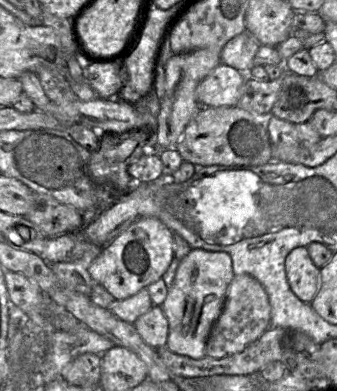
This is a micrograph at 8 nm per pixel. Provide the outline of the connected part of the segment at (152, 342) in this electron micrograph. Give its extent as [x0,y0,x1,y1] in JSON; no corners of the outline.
[134,305,169,349]

